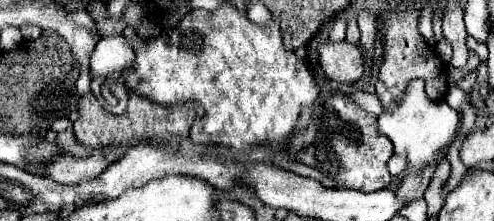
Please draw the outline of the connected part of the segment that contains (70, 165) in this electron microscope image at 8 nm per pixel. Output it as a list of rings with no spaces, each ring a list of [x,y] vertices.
[[[101,147],[91,157],[71,157],[61,155],[57,157],[45,171],[57,183],[63,185],[77,185],[95,175],[101,175],[115,159],[121,159],[125,151],[121,147]]]

